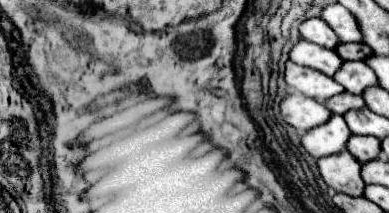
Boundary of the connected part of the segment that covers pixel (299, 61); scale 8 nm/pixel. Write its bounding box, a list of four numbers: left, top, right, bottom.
[290,41,344,75]

